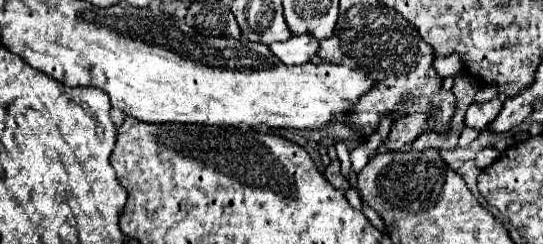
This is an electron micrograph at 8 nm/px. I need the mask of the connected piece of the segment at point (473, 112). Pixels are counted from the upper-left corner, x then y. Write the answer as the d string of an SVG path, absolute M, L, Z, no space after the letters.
M495 97L485 103L471 103L471 107L465 113L465 125L473 127L477 131L483 131L489 127L489 123L499 115L501 111L501 101Z

